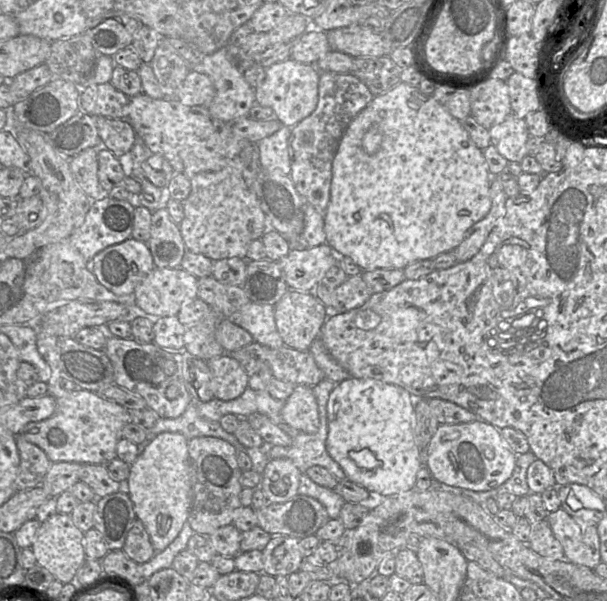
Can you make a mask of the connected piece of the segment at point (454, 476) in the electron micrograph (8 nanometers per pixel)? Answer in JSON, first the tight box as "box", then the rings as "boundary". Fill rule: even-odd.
{"box":[423,419,517,491],"boundary":[[[482,419],[441,424],[423,455],[424,466],[437,481],[471,491],[493,490],[504,484],[513,474],[517,458],[501,437],[499,429]]]}

